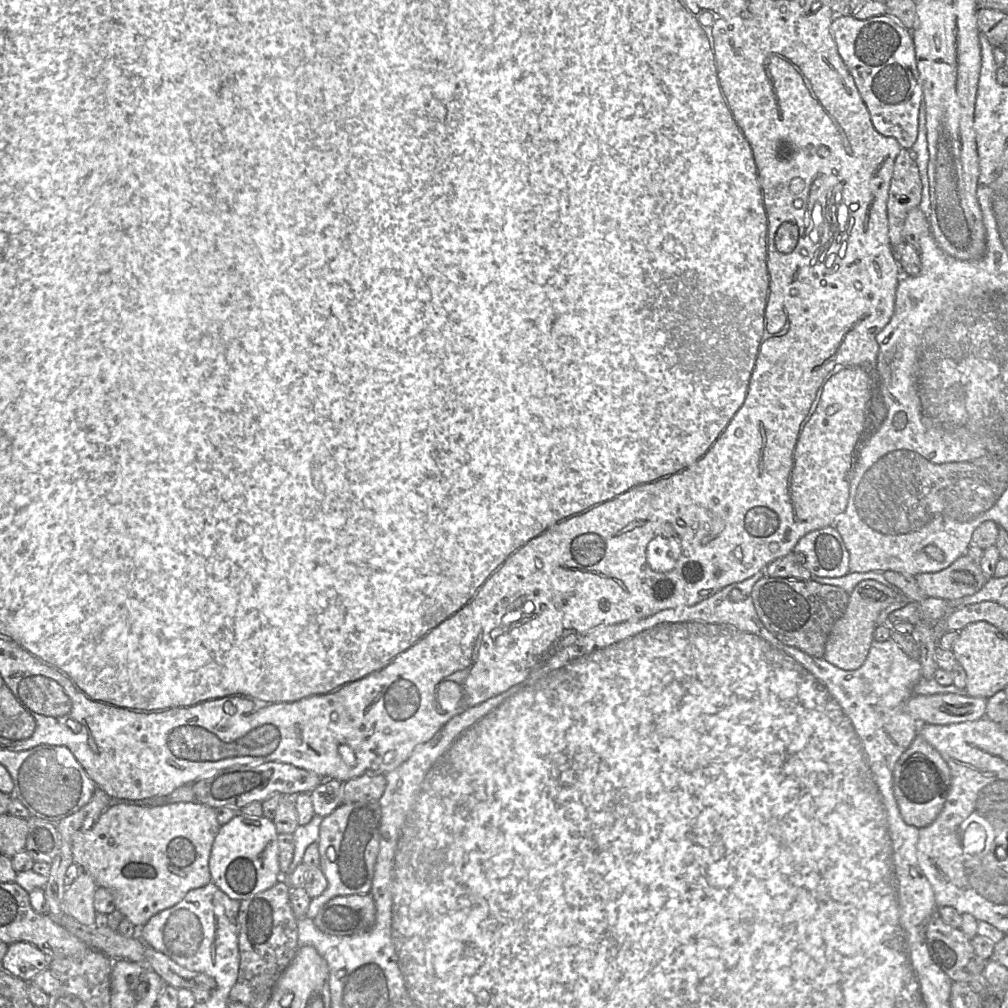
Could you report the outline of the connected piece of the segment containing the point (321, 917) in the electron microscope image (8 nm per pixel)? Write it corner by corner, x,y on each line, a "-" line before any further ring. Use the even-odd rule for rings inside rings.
370,893
336,896
313,919
320,931
330,935
362,934
373,927
375,920
376,907

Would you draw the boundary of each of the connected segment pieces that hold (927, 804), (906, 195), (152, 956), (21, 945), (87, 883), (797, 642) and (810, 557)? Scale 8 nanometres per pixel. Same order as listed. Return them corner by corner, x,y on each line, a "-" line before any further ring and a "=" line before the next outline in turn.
920,734
896,762
893,791
903,820
910,826
924,828
940,814
951,788
950,769
939,752
=
902,148
894,163
887,202
889,240
894,253
896,246
906,242
906,217
912,209
919,207
921,198
922,182
917,163
911,151
=
145,945
145,963
158,973
166,984
175,988
205,989
211,991
216,986
213,977
180,966
165,954
=
26,941
9,944
2,960
3,969
25,981
32,981
48,966
48,956
34,944
=
82,871
75,881
66,887
64,893
65,912
85,925
94,925
96,910
94,894
97,884
86,871
=
764,576
753,585
751,597
759,619
779,641
817,658
823,657
832,627
849,601
849,594
838,586
809,579
=
834,526
805,534
791,554
802,562
811,576
837,578
849,573
849,554

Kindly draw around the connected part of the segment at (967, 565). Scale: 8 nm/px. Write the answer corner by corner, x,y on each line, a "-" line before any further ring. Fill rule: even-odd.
967,555
959,557
949,567
935,573
914,576
926,597
956,600
973,595
987,582
980,564
974,563

